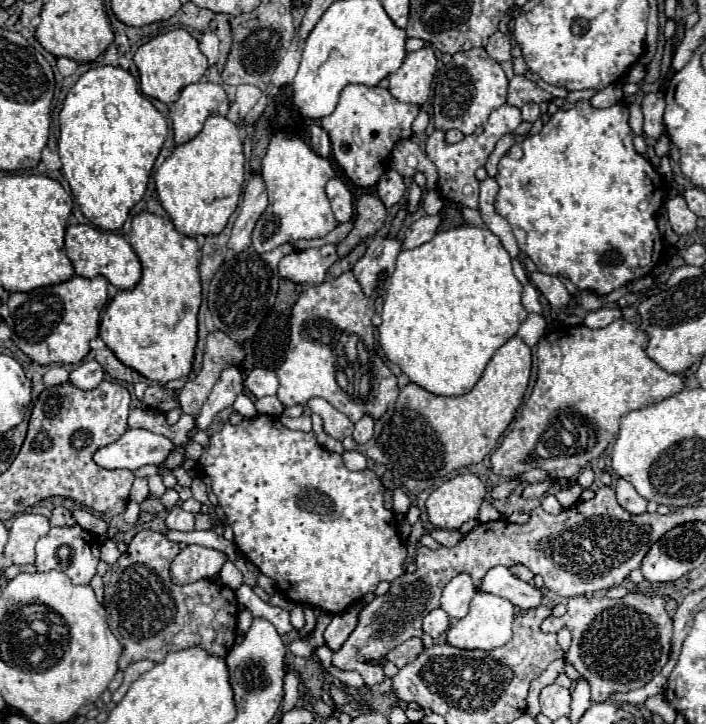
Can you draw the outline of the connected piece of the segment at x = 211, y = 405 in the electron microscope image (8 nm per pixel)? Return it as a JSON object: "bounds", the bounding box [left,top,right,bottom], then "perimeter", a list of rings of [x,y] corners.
{"bounds":[188,366,244,442],"perimeter":[[[236,366],[226,368],[226,370],[222,372],[218,384],[212,388],[208,400],[204,402],[200,414],[196,416],[196,426],[188,432],[188,440],[192,442],[192,436],[194,436],[198,430],[206,430],[206,428],[210,426],[212,418],[214,418],[220,410],[232,406],[234,400],[236,400],[236,396],[242,394],[242,392],[244,392],[244,388],[242,388],[242,374],[240,374],[240,370],[238,370]]]}

